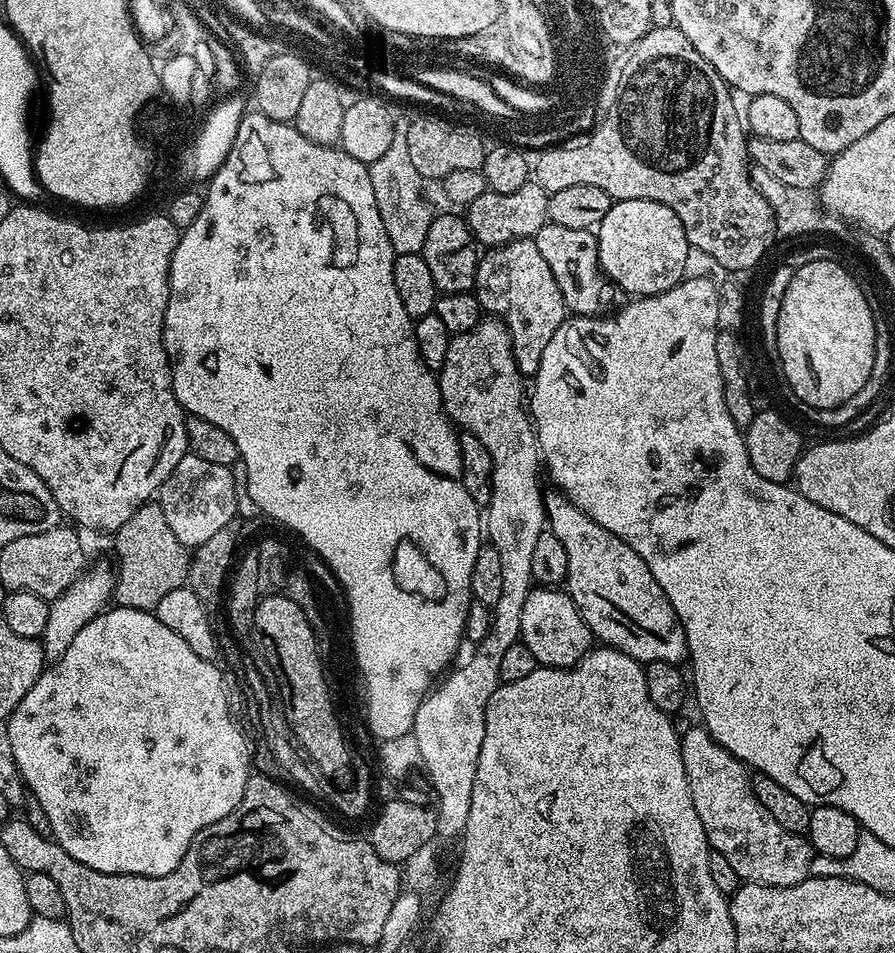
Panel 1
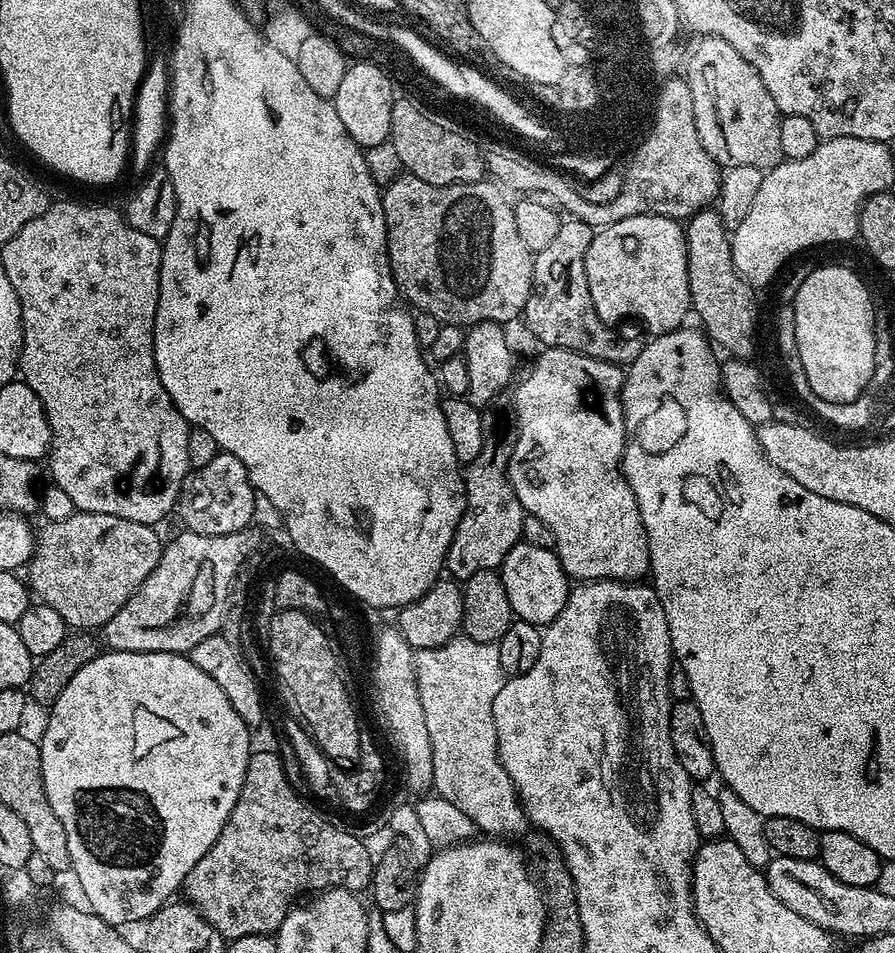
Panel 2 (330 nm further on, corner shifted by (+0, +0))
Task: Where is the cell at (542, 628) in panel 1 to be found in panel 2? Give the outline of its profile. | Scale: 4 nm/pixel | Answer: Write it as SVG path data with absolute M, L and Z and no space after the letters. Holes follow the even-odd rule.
M523 542L515 544L504 555L498 571L506 586L506 598L510 598L515 619L537 626L547 626L554 622L554 618L558 618L558 614L562 614L562 606L566 606L570 591L570 578L565 574L553 549L530 546Z

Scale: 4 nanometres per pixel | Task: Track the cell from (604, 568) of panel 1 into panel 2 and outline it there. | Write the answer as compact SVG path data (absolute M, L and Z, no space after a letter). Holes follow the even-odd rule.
M544 348L541 356L532 364L532 369L524 376L520 385L517 383L516 400L514 396L514 431L516 441L512 457L508 463L508 485L514 490L518 502L522 502L525 513L534 518L542 518L546 526L554 533L554 549L565 574L573 581L587 582L589 580L623 580L625 582L640 582L649 575L650 554L646 530L642 526L642 514L638 510L638 502L624 480L622 465L624 462L624 412L620 406L620 390L624 386L625 373L621 365L602 362L598 358L583 356L565 348Z

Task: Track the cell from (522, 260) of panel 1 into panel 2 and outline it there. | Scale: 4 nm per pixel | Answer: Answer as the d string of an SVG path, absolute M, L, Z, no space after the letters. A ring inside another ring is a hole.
M504 394L496 397L491 409L492 417L487 417L482 430L482 454L463 469L466 506L454 530L446 561L447 575L457 582L466 581L482 570L499 569L504 555L522 540L522 522L526 513L522 502L518 502L514 490L508 485L508 463L516 433L511 423L504 424L504 419L510 416L510 400L506 397Z

